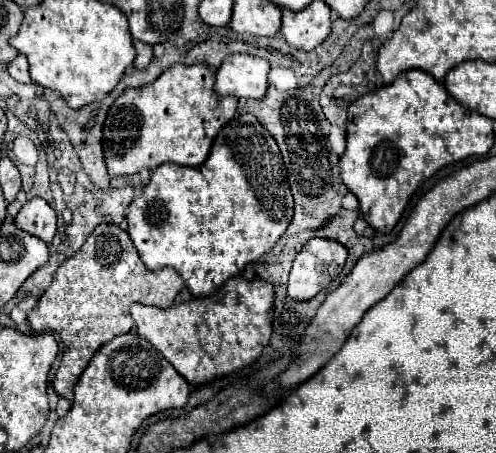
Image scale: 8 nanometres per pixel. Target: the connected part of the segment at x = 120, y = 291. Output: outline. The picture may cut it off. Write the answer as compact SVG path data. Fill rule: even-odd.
M99 224L85 240L85 244L61 264L51 286L43 292L37 306L29 312L31 328L35 332L45 330L59 334L61 342L67 348L65 354L69 354L61 358L61 366L55 374L55 392L67 400L73 400L73 388L93 354L103 344L119 334L131 332L131 328L135 326L129 314L133 302L171 308L181 288L183 278L173 268L163 268L157 272L147 270L125 230L115 224Z

